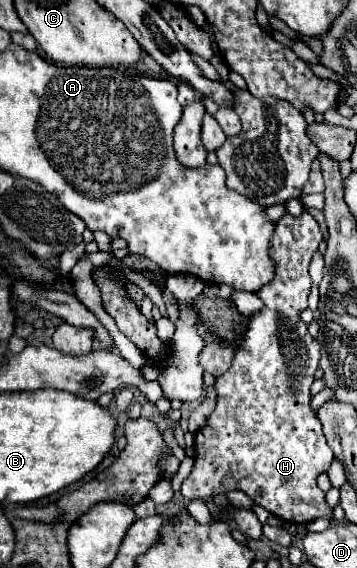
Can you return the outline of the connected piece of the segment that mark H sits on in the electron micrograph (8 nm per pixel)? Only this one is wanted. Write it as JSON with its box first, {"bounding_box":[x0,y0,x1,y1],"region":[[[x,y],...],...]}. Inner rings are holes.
{"bounding_box":[180,208,334,524],"region":[[[304,208],[300,216],[284,214],[274,224],[270,258],[274,258],[276,272],[272,282],[258,290],[264,306],[248,320],[248,330],[236,348],[230,370],[216,378],[216,408],[208,416],[206,426],[196,432],[196,462],[190,476],[182,482],[180,492],[184,498],[210,498],[230,490],[242,490],[254,500],[254,504],[264,506],[270,514],[286,522],[308,524],[320,516],[332,518],[332,510],[326,506],[324,492],[318,488],[316,478],[330,468],[334,454],[326,444],[316,412],[310,410],[310,384],[318,370],[320,344],[308,334],[306,324],[300,320],[300,312],[306,308],[306,298],[312,288],[308,266],[320,242],[320,226],[308,208]]]}

